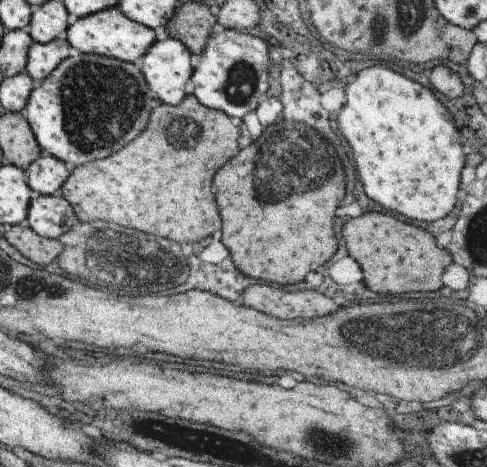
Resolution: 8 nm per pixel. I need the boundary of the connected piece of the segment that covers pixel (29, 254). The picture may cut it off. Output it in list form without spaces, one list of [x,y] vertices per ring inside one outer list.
[[[28,224],[11,225],[5,237],[19,253],[39,267],[50,264],[63,251],[63,244],[58,239],[40,236]]]

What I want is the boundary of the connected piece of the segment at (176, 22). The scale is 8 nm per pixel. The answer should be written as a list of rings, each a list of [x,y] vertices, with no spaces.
[[[202,2],[179,4],[173,17],[165,26],[170,38],[183,42],[191,53],[200,54],[213,33],[214,24],[218,23],[216,10]]]

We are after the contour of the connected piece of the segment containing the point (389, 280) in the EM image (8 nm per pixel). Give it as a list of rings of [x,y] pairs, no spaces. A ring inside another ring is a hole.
[[[366,212],[360,218],[346,222],[344,238],[350,256],[364,268],[366,286],[380,294],[440,290],[442,274],[453,263],[452,253],[438,248],[430,232],[386,212]]]

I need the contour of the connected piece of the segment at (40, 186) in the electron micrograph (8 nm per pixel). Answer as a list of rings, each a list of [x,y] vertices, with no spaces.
[[[49,155],[38,157],[25,170],[25,174],[34,194],[53,195],[68,180],[70,170],[61,160]]]

